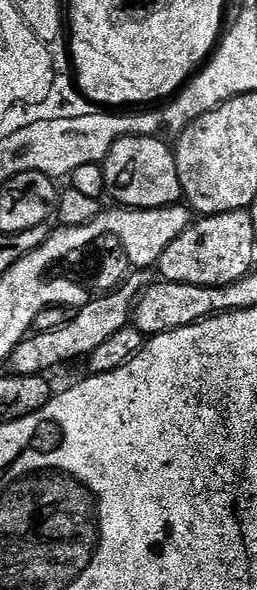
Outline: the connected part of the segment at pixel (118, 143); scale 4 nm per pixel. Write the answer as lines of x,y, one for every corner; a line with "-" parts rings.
125,135
116,139
103,160
105,190
114,204
130,209
172,207
182,198
177,156
164,138
152,135

